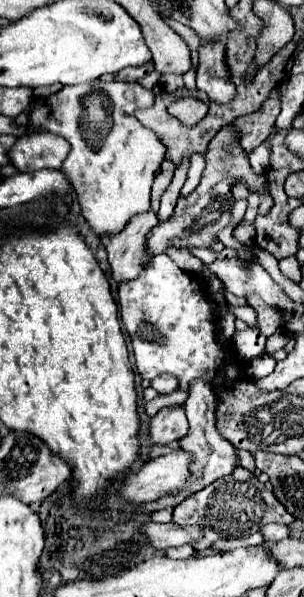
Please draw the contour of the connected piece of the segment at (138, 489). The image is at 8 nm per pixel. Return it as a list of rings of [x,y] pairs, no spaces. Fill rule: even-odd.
[[[174,449],[168,455],[148,461],[136,475],[128,475],[122,495],[136,503],[156,501],[164,495],[176,495],[192,479],[190,465],[194,455],[184,449]]]

